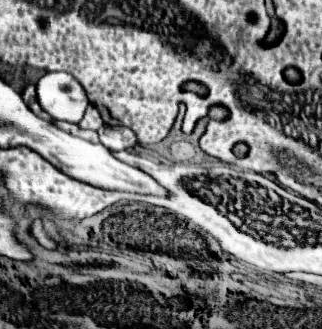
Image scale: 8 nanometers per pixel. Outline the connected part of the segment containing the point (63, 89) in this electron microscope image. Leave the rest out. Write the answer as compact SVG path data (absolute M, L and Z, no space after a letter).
M48 72L38 84L40 106L56 120L78 124L88 106L86 92L82 84L68 72Z

